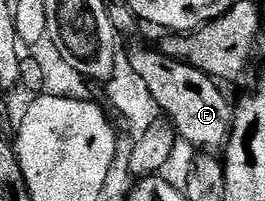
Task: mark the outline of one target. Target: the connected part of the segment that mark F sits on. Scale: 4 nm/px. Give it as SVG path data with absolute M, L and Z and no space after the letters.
M139 42L127 51L127 57L135 72L143 77L143 82L157 101L160 111L170 115L167 116L181 140L183 138L199 147L199 150L218 150L217 148L222 149L226 145L233 127L235 108L213 78L187 62L167 57L157 48L149 48Z

